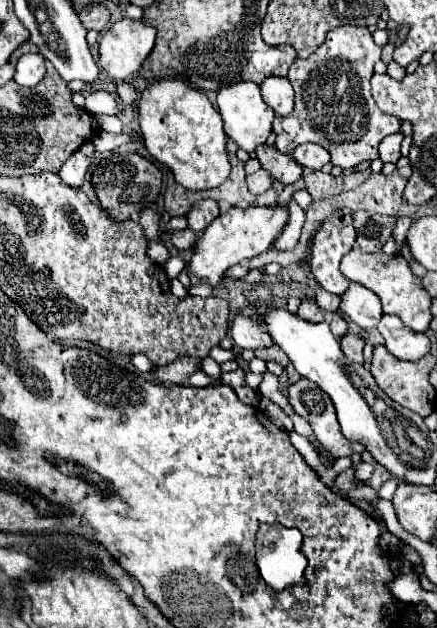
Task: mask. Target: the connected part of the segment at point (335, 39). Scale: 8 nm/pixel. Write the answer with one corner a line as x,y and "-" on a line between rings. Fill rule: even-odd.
345,25
329,31
325,43
311,57
297,59
289,69
287,79
295,91
295,111
289,117
275,117
275,147
281,153
293,153
301,143
315,143
327,149
331,163
341,169
377,159
377,145
401,127
401,121
385,115
371,97
369,79
379,59
381,47
375,45
369,29

